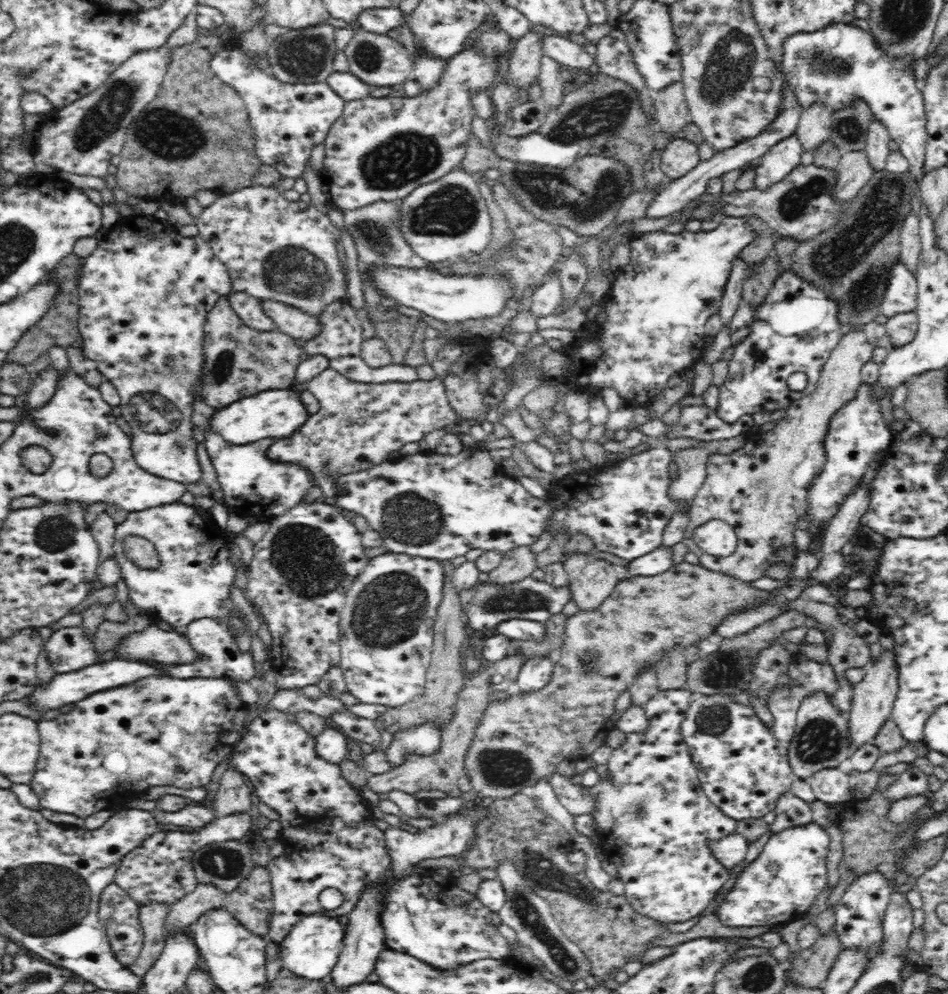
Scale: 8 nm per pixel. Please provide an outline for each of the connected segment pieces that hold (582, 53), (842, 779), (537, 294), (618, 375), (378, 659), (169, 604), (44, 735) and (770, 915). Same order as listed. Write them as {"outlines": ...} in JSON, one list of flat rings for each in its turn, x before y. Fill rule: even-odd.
{"outlines":[[[546,32,546,35,541,38,541,44,543,44,543,54,553,58,569,70,596,68,594,51,589,46,582,47,582,45,570,41,566,36,560,37,558,34,550,32]],[[837,767,819,770,807,781,814,792,815,800,830,806,836,803,847,803,854,798,848,775]],[[559,272,549,274,545,281,538,286,530,299,530,313,532,317,543,318,554,315,559,304,562,302,562,285,559,279]],[[744,217,722,218,719,223,718,228,710,231,684,230,680,234,656,231,630,238,630,261,615,272,611,289,602,301,606,322,594,325,589,321,582,330,576,332,577,337,573,344,558,350,568,357,568,366,564,368,564,384,591,394,612,387,625,404,632,407,646,406,648,401,667,387,666,383,674,372,689,368,700,360,706,346,706,320,719,314,732,262,757,238,757,234,748,229]],[[387,552,382,555,369,559,368,564,362,569,352,586,349,586,346,594,345,607,340,610,341,617,339,627,341,630,341,655,339,659,339,668,343,672,346,682,347,692,354,698,358,699,361,704,380,704,394,708,400,705,410,703,418,694,421,694,427,682,427,673,432,661,433,642,435,640,435,632,433,629,436,622,438,606,442,600,442,588,444,588,444,566,443,562,436,559,420,558,418,556,410,556,404,553]],[[178,502,128,513,126,520,115,528,112,560,119,564,121,578,125,579,126,586,128,586,129,600,138,610,154,616,157,621,163,620,166,624,171,624,178,634,189,635,185,629,194,620,211,617,228,621,230,616,236,614,236,605,230,599,230,588,234,584,236,570,230,562,229,543,230,539,227,539,224,530,214,523,214,518,208,509],[130,534,142,536,154,544,160,558,160,566,155,569,144,569,126,558,123,540]],[[152,676,142,678,127,686,96,692,76,703,72,711,68,712,68,714,61,714,54,720,38,721,41,744,36,770,29,785,34,791,34,794,38,795,40,807,53,810,54,812,73,814,80,818,86,818,104,809,115,810,120,805,143,795,148,789,155,786,173,786,186,790,192,788,204,789,208,782,210,782,210,778,212,778,214,768,216,768,226,756,231,754,234,746,243,736,242,731,244,731,244,728,242,724,246,721,247,709,248,706,241,700,235,686,233,686,230,681,226,680,226,678,178,679,170,676]],[[810,822,804,826,794,826,785,828,780,832,773,833,768,842,763,847,762,852,752,862,748,863,740,875,737,876,734,887,725,894,723,901,717,908,716,915,724,926,732,928,750,926,766,926,784,924,797,920,806,913,808,907,814,902,814,898,827,886,827,866,826,857,829,853,830,837,826,830,818,824],[768,864,777,864,776,873,772,875,768,869]]]}

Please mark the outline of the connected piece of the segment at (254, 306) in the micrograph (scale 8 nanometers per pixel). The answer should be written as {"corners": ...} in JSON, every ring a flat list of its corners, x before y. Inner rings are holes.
{"corners":[[233,290,228,294,228,301,230,301,233,312,244,322,245,326,250,326,250,329,262,330,263,333,266,330,277,329,272,318,269,318,262,309,259,299]]}

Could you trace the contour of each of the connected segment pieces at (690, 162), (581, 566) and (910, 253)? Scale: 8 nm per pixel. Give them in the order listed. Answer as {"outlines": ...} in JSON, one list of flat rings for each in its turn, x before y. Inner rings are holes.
{"outlines":[[[672,138,661,152,661,170,669,180,680,179,698,166,697,143,682,138]],[[595,550,589,553,574,553,565,555,561,560,562,566,568,575,570,593,579,610,594,610,608,598,619,582,620,569,610,561,592,557]],[[909,213,904,219,899,235,900,260,906,265,906,268,915,275,916,270,918,270,918,264,920,264,922,249,919,228,919,218]]]}

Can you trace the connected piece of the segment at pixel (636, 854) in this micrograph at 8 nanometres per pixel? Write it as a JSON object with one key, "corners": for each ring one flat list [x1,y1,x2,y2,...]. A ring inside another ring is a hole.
{"corners":[[687,688,672,691,659,690,659,694,654,696,646,705,643,706,645,714,647,715,650,727,642,733,633,733,627,736,623,744,614,749,611,753,607,764,608,774,607,777,601,778,592,788,582,787,584,795,590,795,596,803,595,809,589,814,596,821,597,834,595,839,599,842,598,847,601,852,606,856,606,859,612,864,616,865,618,869,619,878,625,884,624,897,626,901,633,906,633,909,641,915,658,921,663,924,670,924,670,922,686,922,694,916,700,916,706,910,708,905,713,902,715,896,720,891,720,888,726,884,730,873,729,870,712,855,710,844,720,840,729,834,735,832,737,821,733,818,727,817,718,807,716,807,703,792,700,781,697,775,697,766,692,760,689,746,684,742,680,728,682,728,682,720,686,716,687,708,692,704,695,695]]}

